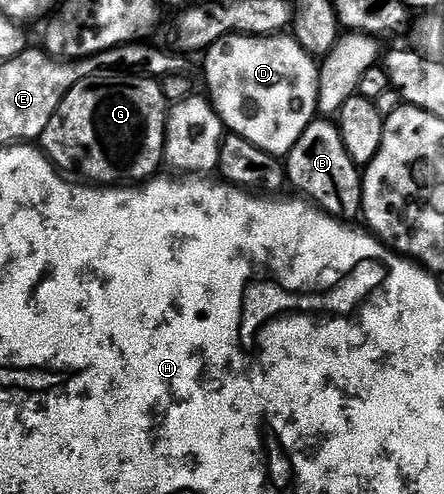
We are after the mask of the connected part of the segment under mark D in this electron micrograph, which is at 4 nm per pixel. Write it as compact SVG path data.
M231 33L228 37L219 39L213 45L204 50L205 53L205 85L209 88L208 100L212 101L213 109L221 116L221 122L225 124L230 133L238 133L247 143L255 143L263 151L267 151L273 157L284 158L299 143L299 135L307 131L307 127L318 116L317 96L319 95L319 75L321 70L318 62L310 53L300 45L291 35L274 35L271 37L246 37L243 33Z

